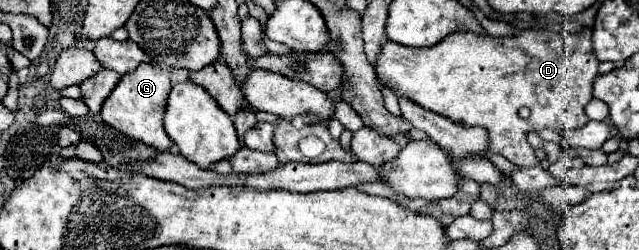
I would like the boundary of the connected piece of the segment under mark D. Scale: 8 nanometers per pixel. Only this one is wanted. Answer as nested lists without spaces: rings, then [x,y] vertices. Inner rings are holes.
[[[513,28],[513,36],[507,38],[475,32],[453,32],[453,36],[447,36],[433,48],[405,48],[403,44],[389,40],[377,56],[375,70],[397,96],[407,96],[423,108],[445,114],[447,118],[463,122],[465,126],[483,126],[489,132],[489,148],[493,152],[505,156],[517,166],[533,166],[533,148],[527,142],[527,132],[553,128],[563,134],[569,130],[579,130],[589,122],[585,106],[593,98],[591,92],[597,76],[597,64],[591,28],[583,28],[577,34],[551,34],[539,28],[525,28],[521,32],[519,28]],[[521,106],[531,110],[531,118],[519,118],[517,110]]]

